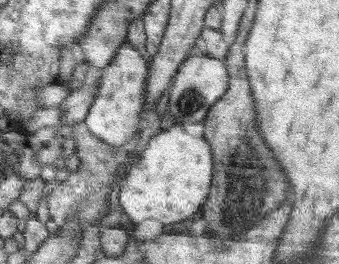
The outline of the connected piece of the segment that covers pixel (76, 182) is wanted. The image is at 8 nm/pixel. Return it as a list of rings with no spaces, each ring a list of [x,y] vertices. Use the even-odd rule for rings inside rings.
[[[83,122],[69,127],[70,138],[73,138],[76,144],[75,154],[78,156],[80,163],[76,171],[70,172],[70,177],[60,183],[54,191],[48,194],[46,203],[48,203],[49,215],[54,225],[62,227],[66,219],[74,213],[79,213],[79,226],[83,236],[83,231],[90,227],[92,223],[108,215],[109,202],[106,192],[110,190],[117,169],[128,159],[128,152],[124,147],[114,147],[104,143],[90,133]]]

